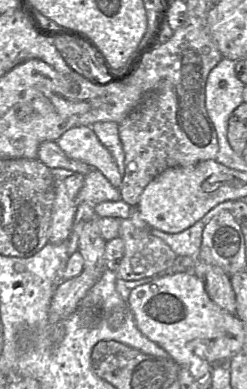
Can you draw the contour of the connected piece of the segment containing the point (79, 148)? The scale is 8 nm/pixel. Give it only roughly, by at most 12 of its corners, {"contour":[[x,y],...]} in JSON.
{"contour":[[73,127],[56,143],[101,172],[115,188],[122,176],[91,127]]}

